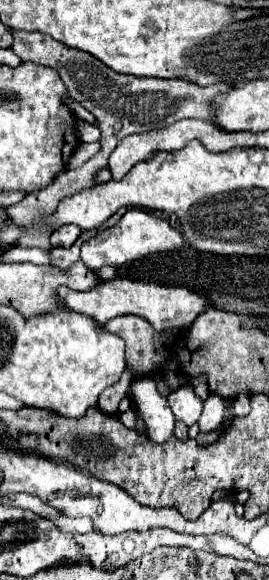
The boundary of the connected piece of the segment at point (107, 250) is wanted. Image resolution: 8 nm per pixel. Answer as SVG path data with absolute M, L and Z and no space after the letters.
M128 209L114 227L98 231L96 237L84 241L82 261L90 269L100 269L106 265L124 265L140 257L146 257L154 251L170 251L180 245L182 245L182 235L178 229L170 227L168 219L156 217L154 213L144 211L144 209Z

